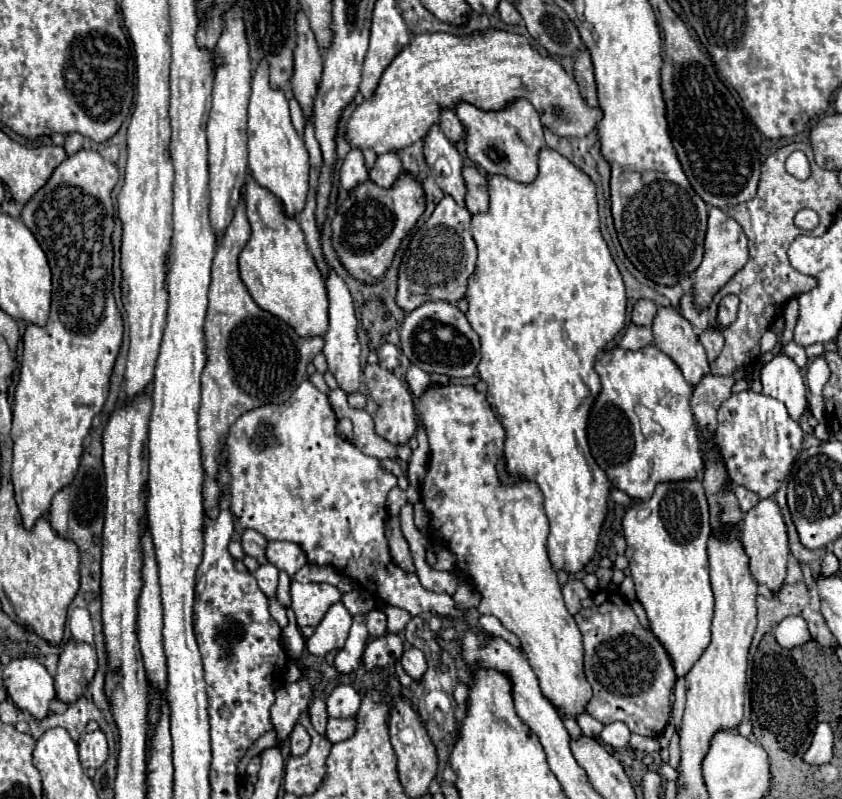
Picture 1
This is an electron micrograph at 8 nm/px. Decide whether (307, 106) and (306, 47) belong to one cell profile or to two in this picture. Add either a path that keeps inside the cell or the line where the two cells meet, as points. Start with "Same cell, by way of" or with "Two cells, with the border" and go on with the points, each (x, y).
Same cell, by way of (310, 59)

